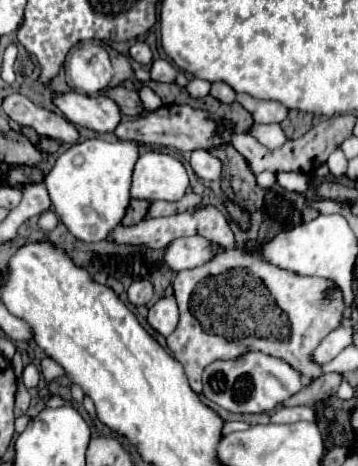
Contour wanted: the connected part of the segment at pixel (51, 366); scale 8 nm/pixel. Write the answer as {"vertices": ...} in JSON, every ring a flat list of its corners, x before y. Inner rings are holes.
{"vertices":[[48,357,40,361,40,373,46,379,46,383,52,383,58,375,64,375,64,371,52,359,48,359]]}

